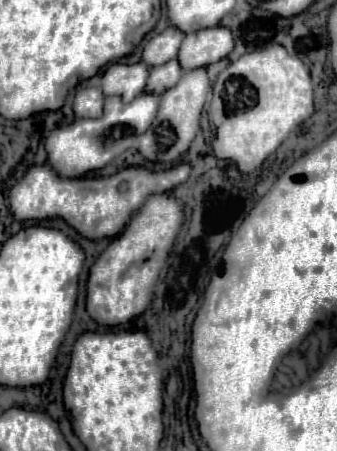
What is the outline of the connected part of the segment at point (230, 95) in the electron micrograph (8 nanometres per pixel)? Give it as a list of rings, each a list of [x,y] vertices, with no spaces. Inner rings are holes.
[[[283,46],[243,54],[219,74],[209,112],[215,126],[215,156],[233,160],[241,172],[253,172],[295,126],[311,116],[313,84],[309,68],[299,58],[289,56]]]

